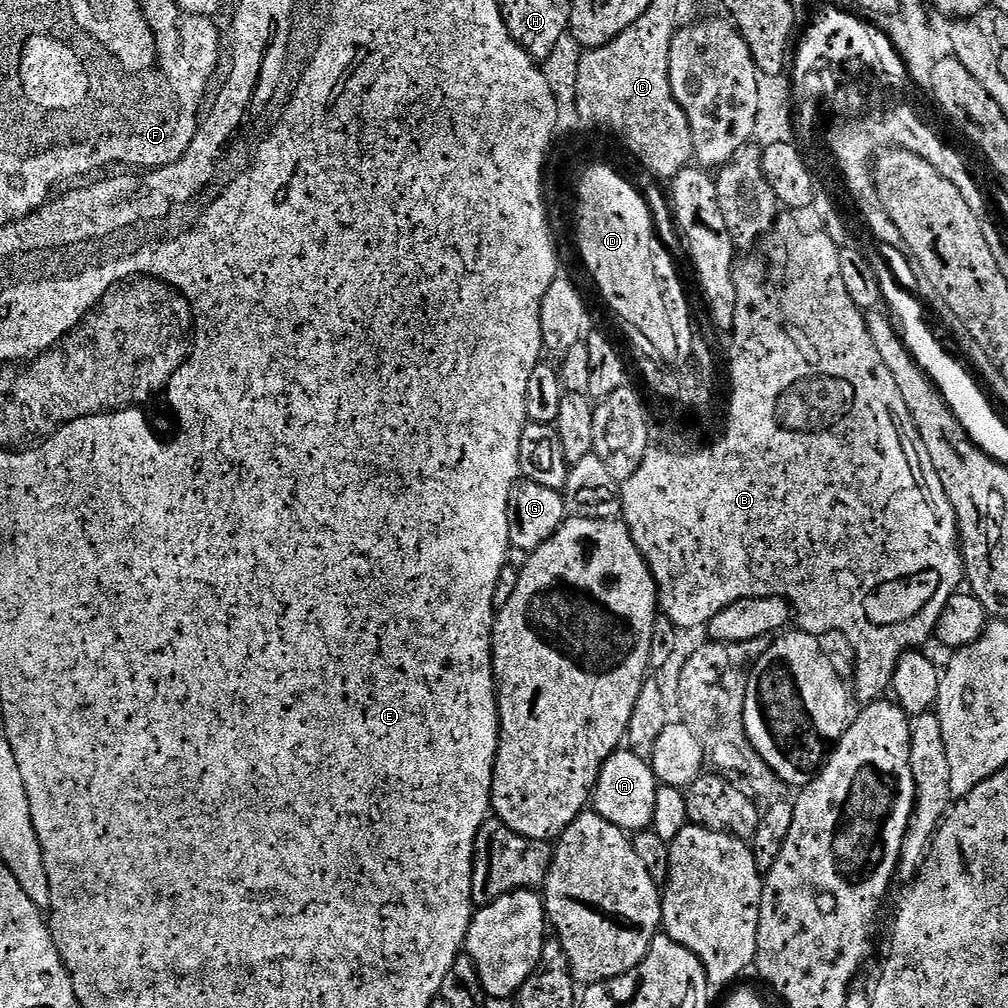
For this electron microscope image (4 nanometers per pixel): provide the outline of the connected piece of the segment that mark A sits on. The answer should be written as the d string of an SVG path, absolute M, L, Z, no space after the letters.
M617 750L604 763L604 768L596 780L594 810L629 834L640 832L643 828L651 829L655 818L657 787L658 781L652 773L649 761L636 757L629 750Z

